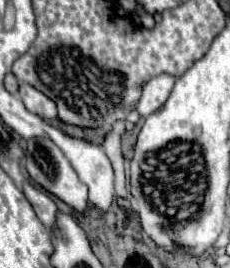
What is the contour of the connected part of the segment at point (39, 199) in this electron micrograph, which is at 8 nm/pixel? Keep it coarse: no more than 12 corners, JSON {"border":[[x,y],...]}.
{"border":[[23,186],[39,220],[51,230],[57,204],[45,192]]}

